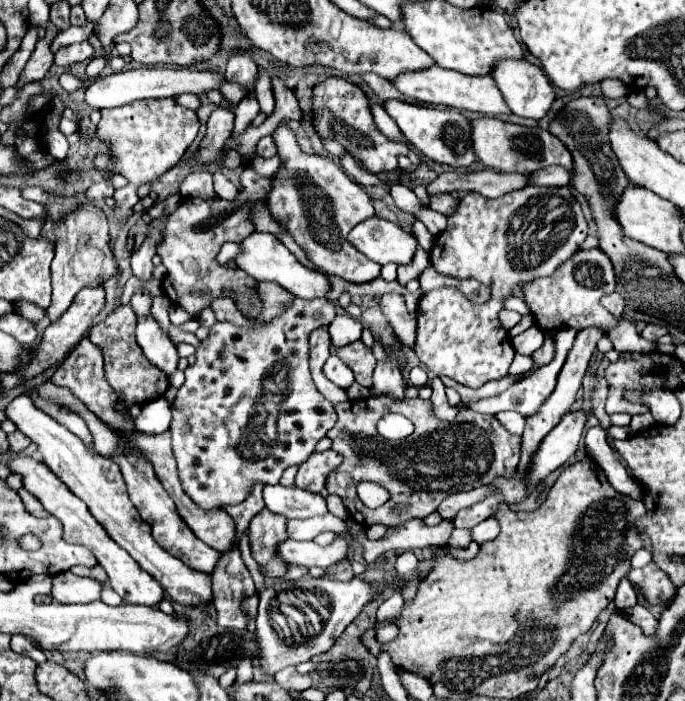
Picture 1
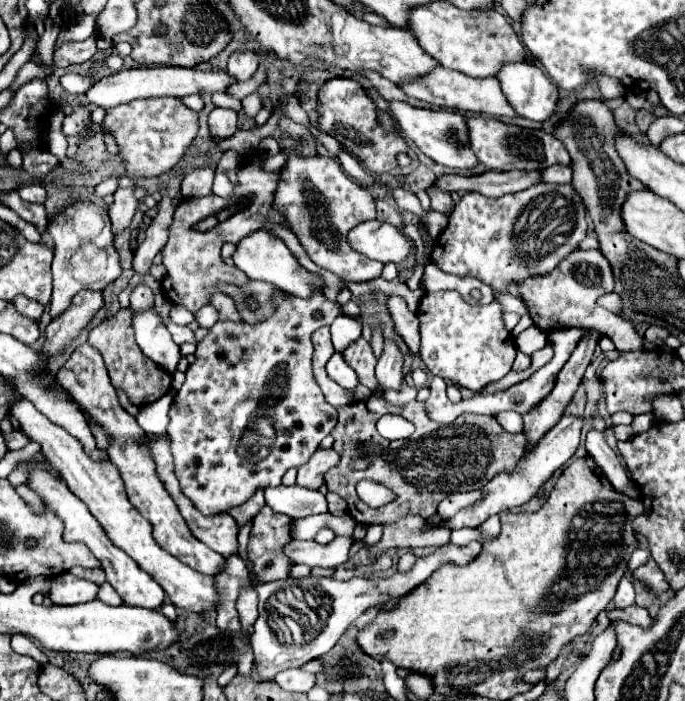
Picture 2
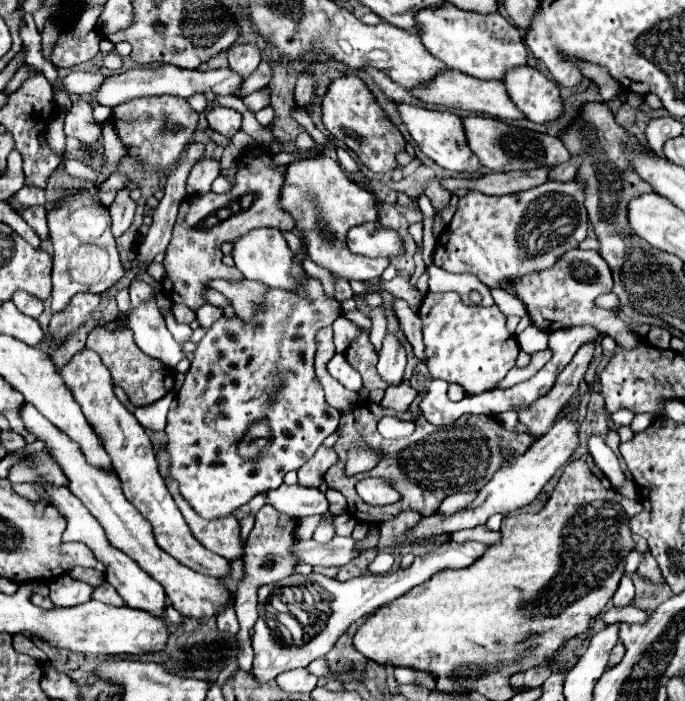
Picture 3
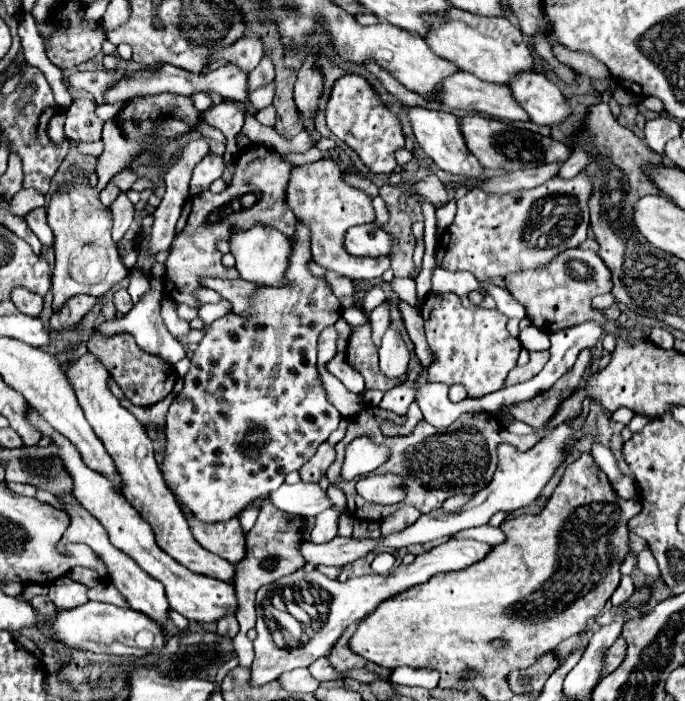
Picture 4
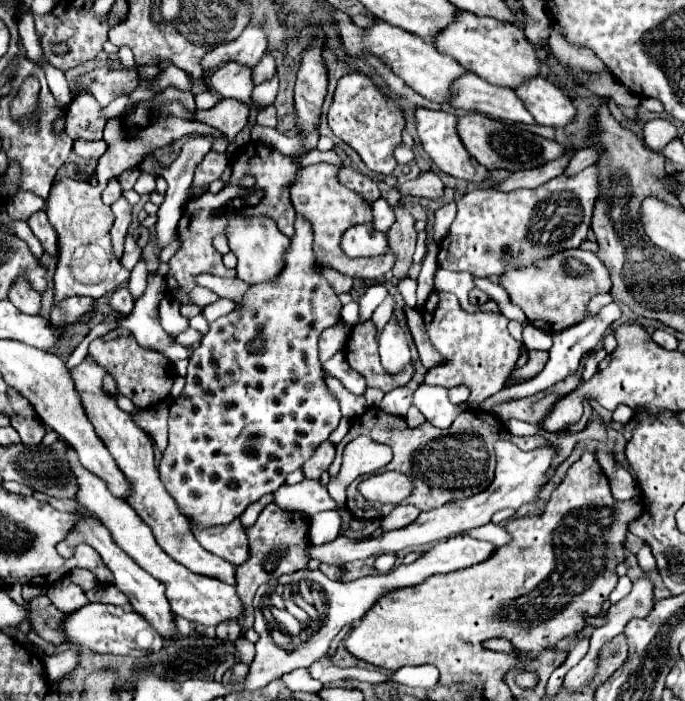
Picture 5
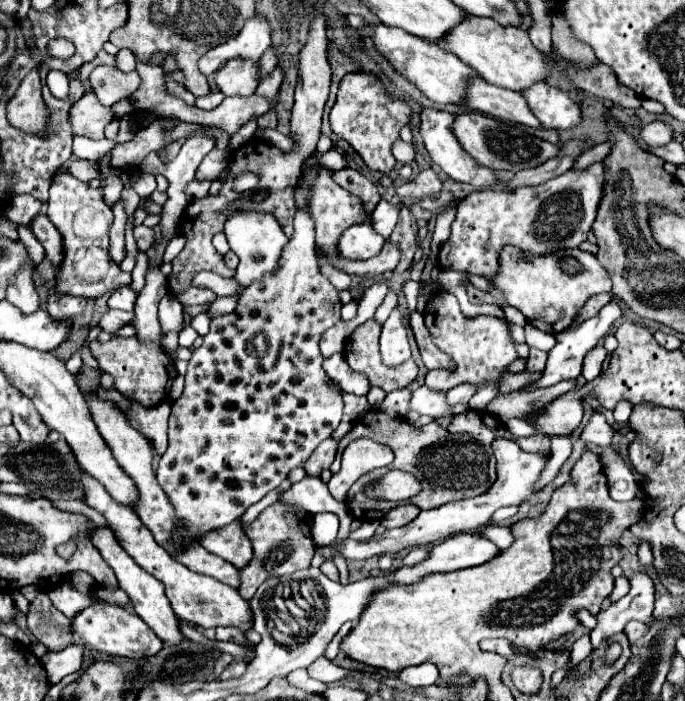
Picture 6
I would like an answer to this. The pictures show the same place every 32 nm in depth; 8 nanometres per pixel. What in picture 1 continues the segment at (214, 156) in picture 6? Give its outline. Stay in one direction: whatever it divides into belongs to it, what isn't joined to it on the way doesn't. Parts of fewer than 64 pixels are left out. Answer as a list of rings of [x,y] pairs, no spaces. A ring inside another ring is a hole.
[[[192,172],[180,184],[180,194],[184,198],[216,198],[212,188],[212,174],[210,172]]]

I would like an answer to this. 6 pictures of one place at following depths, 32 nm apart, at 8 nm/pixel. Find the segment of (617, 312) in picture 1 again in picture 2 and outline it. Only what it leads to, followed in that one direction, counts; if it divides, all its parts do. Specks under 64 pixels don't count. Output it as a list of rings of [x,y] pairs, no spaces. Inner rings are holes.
[[[616,292],[604,294],[604,296],[598,300],[598,304],[604,306],[606,310],[614,312],[614,314],[620,314],[620,310],[622,310],[622,300],[620,300],[620,296],[616,296]]]

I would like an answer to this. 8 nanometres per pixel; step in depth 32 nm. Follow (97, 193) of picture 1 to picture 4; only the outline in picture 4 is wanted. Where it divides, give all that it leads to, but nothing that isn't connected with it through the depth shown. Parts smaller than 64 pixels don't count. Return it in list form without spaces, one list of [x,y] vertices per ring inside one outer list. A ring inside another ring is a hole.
[[[124,170],[124,172],[116,174],[116,176],[114,176],[110,182],[118,184],[122,192],[128,192],[128,190],[132,188],[132,184],[134,184],[134,172],[128,172],[128,170]]]

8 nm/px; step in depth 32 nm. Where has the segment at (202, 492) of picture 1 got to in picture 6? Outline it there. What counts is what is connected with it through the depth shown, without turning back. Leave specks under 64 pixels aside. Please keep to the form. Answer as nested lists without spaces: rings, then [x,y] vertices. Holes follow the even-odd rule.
[[[308,204],[298,206],[296,208],[296,216],[294,216],[294,234],[288,240],[288,244],[284,246],[284,252],[280,256],[280,264],[276,266],[276,272],[268,272],[268,276],[264,276],[262,280],[252,282],[250,286],[246,286],[238,298],[238,304],[232,312],[228,314],[220,314],[212,320],[210,324],[210,332],[204,336],[202,346],[198,346],[192,352],[192,358],[188,362],[188,370],[186,370],[186,386],[184,392],[178,400],[172,402],[172,414],[170,414],[170,426],[168,426],[168,450],[164,452],[164,456],[160,458],[158,470],[156,470],[156,478],[158,484],[162,486],[162,490],[166,492],[170,504],[174,506],[176,518],[180,520],[180,526],[172,530],[172,544],[180,550],[184,546],[188,546],[190,542],[198,542],[200,536],[204,536],[210,530],[222,528],[234,520],[240,520],[242,514],[248,510],[248,506],[256,504],[258,500],[262,500],[270,490],[278,488],[280,482],[288,476],[288,472],[296,466],[302,466],[308,456],[312,454],[312,450],[326,438],[332,436],[332,432],[338,428],[340,418],[342,418],[342,396],[338,392],[338,388],[332,384],[332,380],[326,376],[324,368],[322,368],[322,354],[318,348],[320,336],[322,332],[326,332],[326,328],[334,326],[340,320],[340,308],[342,302],[338,298],[338,290],[328,282],[328,278],[324,278],[320,274],[318,268],[318,256],[316,256],[316,242],[314,242],[314,220],[308,214]]]

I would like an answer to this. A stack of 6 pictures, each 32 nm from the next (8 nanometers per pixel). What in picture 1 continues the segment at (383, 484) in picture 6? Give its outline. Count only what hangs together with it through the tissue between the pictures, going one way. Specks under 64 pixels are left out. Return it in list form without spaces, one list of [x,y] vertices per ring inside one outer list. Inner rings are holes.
[[[360,482],[358,484],[358,496],[368,508],[378,508],[384,502],[388,502],[388,492],[386,488],[372,484],[372,482]]]

